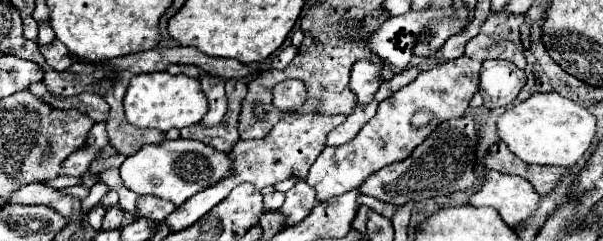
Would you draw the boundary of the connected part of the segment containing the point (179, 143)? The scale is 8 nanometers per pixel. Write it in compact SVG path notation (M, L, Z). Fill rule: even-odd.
M192 139L162 141L160 145L142 145L142 149L130 157L120 167L122 185L138 195L156 195L160 199L172 201L176 207L190 199L194 193L218 183L228 177L232 161L226 153L210 149L208 145Z

